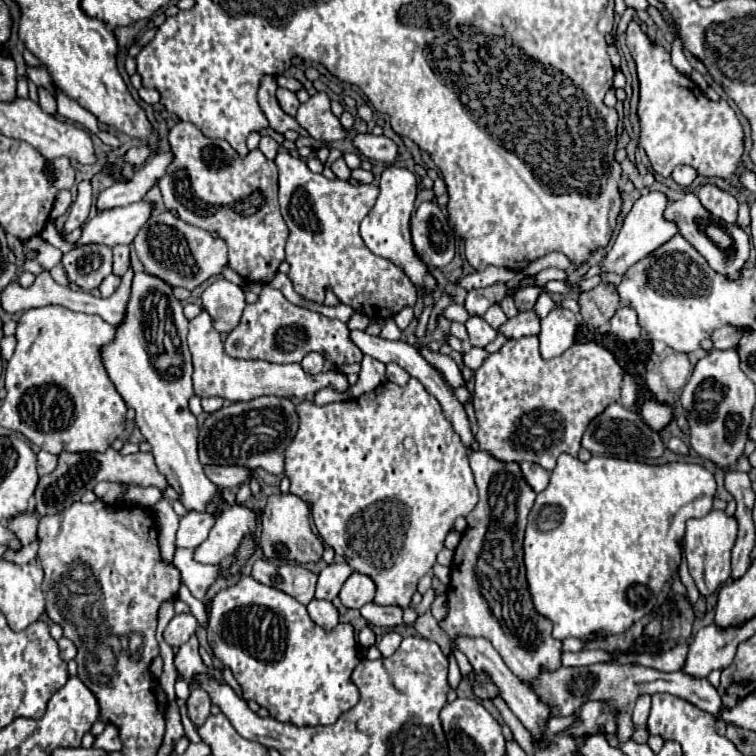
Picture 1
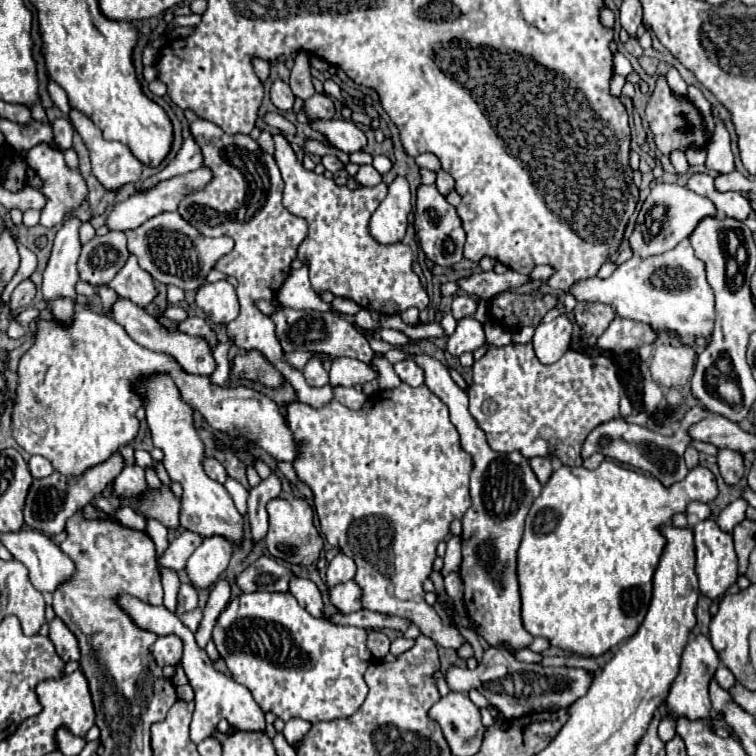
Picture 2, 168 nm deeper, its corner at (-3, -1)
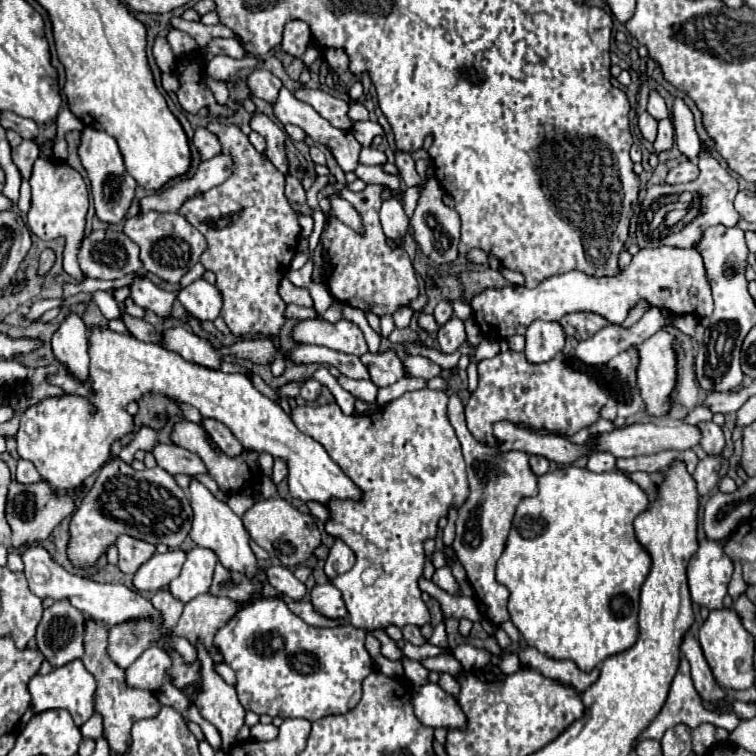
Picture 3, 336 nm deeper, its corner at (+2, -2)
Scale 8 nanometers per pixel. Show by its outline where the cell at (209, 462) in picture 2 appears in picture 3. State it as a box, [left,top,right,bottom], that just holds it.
[152,443,208,475]

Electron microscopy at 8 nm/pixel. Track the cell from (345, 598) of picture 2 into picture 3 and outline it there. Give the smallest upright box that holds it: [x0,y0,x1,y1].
[310,583,348,617]

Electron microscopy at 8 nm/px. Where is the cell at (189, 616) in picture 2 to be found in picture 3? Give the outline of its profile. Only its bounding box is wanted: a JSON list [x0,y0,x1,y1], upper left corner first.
[194,641,244,751]

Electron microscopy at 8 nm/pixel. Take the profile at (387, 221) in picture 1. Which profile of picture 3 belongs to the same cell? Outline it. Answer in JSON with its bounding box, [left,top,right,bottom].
[380,195,408,241]

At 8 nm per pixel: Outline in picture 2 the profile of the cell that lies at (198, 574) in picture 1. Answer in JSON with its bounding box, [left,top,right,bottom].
[177,584,197,616]

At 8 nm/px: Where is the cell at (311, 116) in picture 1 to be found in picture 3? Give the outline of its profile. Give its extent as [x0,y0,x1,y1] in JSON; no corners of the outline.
[294,87,350,129]

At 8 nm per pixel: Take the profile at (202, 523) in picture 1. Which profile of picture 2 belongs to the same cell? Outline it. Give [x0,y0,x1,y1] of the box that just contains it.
[157,532,203,570]

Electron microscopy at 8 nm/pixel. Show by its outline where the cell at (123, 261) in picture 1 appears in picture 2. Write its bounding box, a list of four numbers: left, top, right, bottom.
[109,256,157,306]

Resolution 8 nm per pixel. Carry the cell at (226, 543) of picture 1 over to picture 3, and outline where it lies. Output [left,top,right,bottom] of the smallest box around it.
[170,547,218,603]

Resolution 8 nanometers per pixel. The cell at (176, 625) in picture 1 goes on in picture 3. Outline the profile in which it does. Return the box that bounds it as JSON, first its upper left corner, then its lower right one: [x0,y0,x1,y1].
[126,645,172,691]

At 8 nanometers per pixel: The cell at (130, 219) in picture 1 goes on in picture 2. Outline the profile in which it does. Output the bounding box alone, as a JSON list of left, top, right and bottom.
[107,166,211,232]

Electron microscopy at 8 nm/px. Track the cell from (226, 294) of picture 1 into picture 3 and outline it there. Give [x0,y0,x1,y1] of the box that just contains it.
[178,279,224,321]

